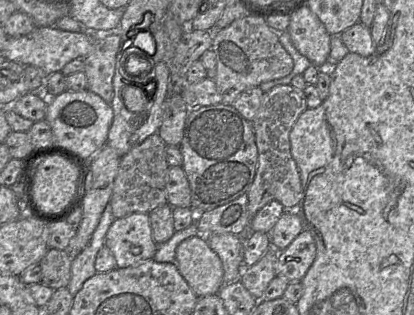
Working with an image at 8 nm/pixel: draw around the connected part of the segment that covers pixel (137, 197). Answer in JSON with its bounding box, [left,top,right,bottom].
[110,133,169,218]

